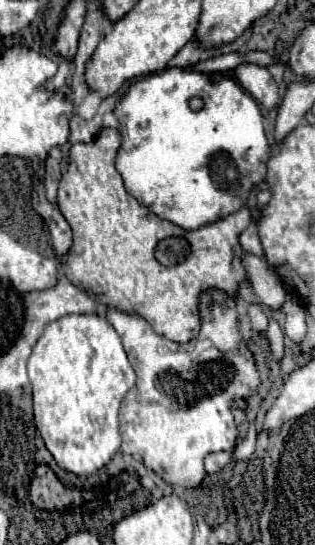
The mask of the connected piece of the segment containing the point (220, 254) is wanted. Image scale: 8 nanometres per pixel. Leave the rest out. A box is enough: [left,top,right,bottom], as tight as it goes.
[57,128,251,342]

